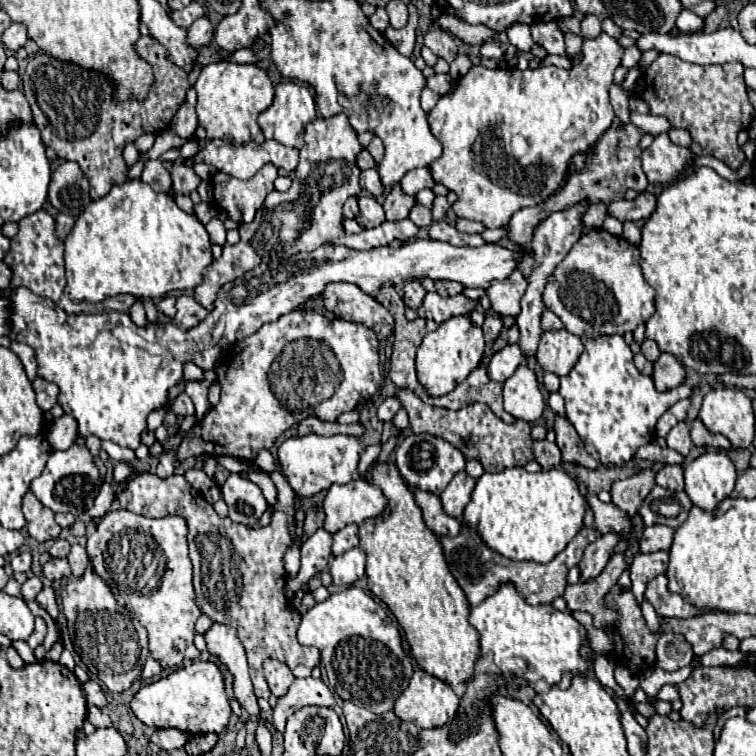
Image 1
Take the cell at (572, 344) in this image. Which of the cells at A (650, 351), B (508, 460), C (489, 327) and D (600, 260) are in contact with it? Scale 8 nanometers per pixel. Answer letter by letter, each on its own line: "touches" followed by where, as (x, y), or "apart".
A: apart
B: apart
C: apart
D: touches (573, 334)

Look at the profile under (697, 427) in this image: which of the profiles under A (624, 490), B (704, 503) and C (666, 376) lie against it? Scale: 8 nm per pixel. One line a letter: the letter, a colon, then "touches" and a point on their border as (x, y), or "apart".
A: apart
B: touches (717, 449)
C: apart

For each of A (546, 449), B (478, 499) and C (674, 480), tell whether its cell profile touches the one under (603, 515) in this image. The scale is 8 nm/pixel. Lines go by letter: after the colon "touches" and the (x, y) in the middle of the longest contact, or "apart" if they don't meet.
A: apart
B: touches (584, 499)
C: apart

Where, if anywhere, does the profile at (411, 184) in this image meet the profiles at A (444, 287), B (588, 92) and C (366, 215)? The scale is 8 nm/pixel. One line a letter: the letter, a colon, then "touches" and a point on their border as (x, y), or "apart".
A: apart
B: touches (431, 176)
C: apart

